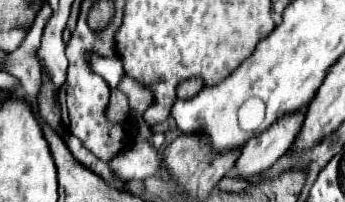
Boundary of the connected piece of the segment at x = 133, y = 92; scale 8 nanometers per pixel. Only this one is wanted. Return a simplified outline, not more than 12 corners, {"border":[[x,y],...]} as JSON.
{"border":[[122,77],[118,91],[130,99],[134,117],[152,103],[150,91]]}

